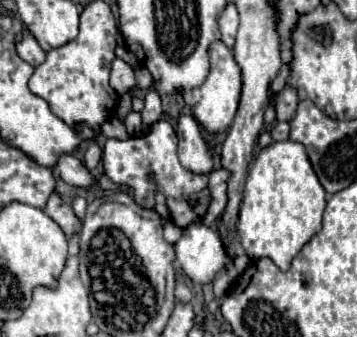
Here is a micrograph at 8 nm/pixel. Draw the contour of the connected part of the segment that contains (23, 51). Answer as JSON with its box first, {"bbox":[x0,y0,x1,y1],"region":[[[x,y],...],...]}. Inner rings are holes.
{"bbox":[16,27,46,67],"region":[[[26,27],[22,29],[20,37],[22,37],[22,39],[16,43],[18,55],[20,55],[26,63],[30,63],[32,67],[38,67],[38,65],[46,59],[46,53],[42,51],[42,47],[36,43],[36,39],[32,37],[32,33],[30,33]]]}

